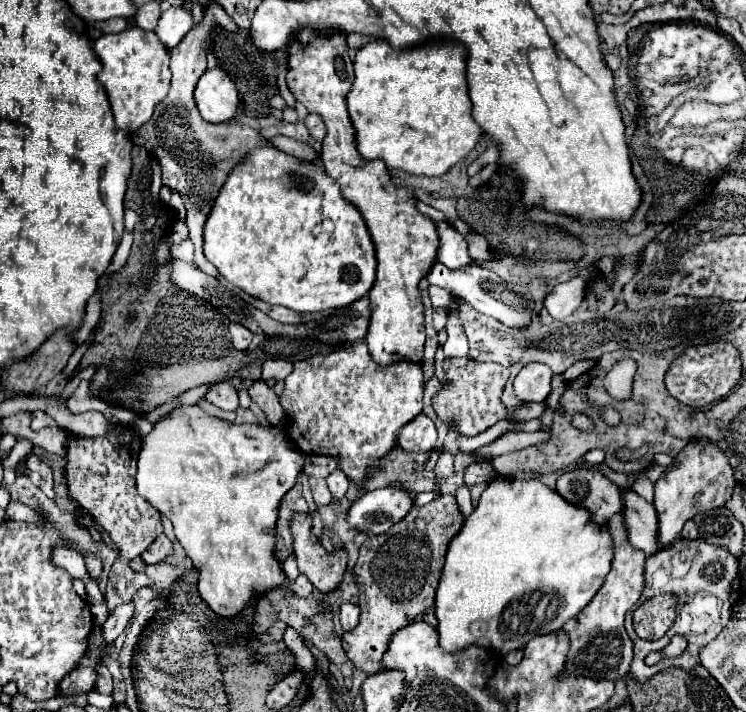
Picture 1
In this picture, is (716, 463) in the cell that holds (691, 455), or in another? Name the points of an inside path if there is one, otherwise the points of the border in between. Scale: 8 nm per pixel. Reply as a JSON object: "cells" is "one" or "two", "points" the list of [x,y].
{"cells":"one","points":[[700,469]]}

